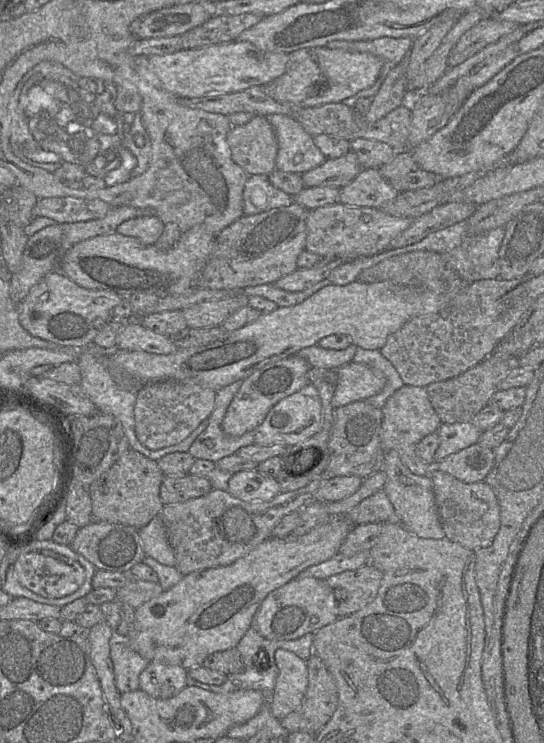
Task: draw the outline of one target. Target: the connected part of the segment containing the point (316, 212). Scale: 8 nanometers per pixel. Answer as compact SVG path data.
M341 203L318 207L307 213L305 249L321 258L339 258L344 261L377 255L389 249L391 241L406 230L413 220L392 216L381 209L352 207Z

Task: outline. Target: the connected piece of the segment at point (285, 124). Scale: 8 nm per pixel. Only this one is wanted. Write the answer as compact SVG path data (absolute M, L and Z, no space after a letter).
M278 113L267 115L266 118L274 129L278 145L276 169L301 175L320 166L327 160L320 149L315 145L313 136L309 135L302 126L291 117Z

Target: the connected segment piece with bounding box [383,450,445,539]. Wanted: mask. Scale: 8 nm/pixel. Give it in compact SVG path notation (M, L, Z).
M395 450L384 451L383 471L386 474L384 491L399 515L401 525L421 538L444 538L445 532L440 521L430 475L417 476L411 473Z

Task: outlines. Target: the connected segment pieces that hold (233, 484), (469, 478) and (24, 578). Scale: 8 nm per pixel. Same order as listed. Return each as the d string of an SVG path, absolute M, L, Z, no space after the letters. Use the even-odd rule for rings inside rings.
M258 469L242 470L231 476L228 491L243 501L264 502L277 496L280 486L275 477L266 475Z
M475 443L437 463L435 469L464 483L476 483L484 481L494 461L495 454L491 448Z
M50 550L21 554L14 563L20 585L44 598L62 598L77 591L85 580L84 568Z

